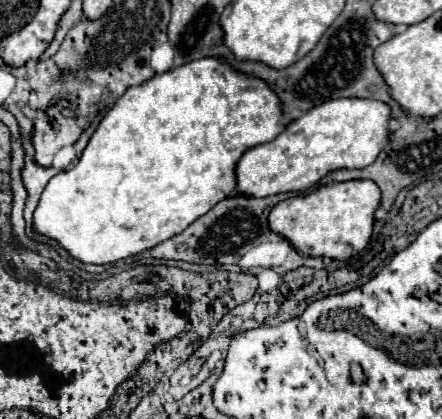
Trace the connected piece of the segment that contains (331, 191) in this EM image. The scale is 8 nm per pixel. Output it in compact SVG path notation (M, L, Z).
M371 180L327 184L309 194L299 194L279 202L269 214L269 228L289 240L289 244L293 244L299 254L347 260L369 244L379 200L381 190Z

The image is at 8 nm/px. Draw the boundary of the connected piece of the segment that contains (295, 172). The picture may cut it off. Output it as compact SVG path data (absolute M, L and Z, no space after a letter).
M339 98L323 102L321 106L315 106L309 112L305 112L301 118L289 122L285 126L285 132L281 132L281 136L277 136L275 140L259 144L245 152L245 156L241 156L241 160L237 162L237 192L241 196L273 196L277 192L303 192L321 182L321 178L325 178L333 170L367 168L375 162L379 152L389 142L389 120L389 106L377 100Z

